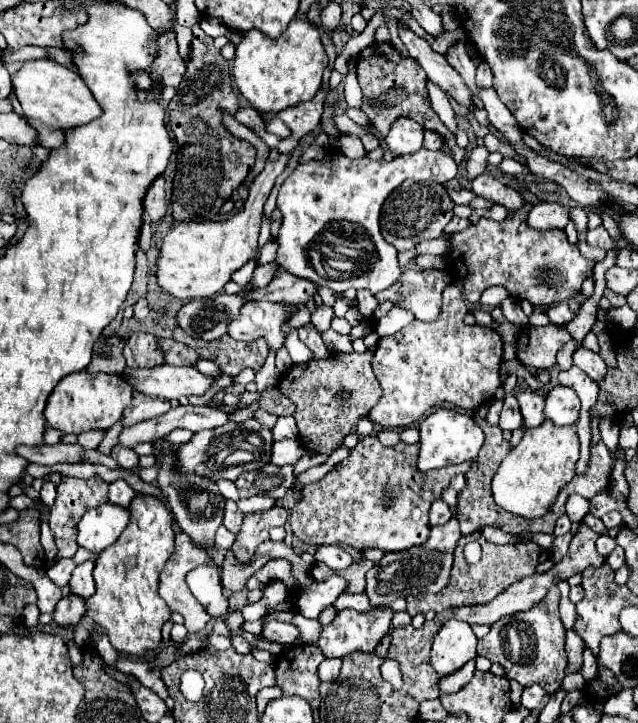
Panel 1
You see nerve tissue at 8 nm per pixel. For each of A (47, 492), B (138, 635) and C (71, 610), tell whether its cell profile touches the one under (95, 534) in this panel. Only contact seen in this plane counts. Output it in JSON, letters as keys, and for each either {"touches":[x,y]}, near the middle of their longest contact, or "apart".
{"A":"apart","B":{"touches":[118,536]},"C":"apart"}

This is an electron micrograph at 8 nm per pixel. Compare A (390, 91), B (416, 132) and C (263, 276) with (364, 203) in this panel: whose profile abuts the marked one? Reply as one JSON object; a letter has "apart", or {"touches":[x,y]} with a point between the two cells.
{"A":{"touches":[454,160]},"B":{"touches":[410,153]},"C":{"touches":[279,264]}}

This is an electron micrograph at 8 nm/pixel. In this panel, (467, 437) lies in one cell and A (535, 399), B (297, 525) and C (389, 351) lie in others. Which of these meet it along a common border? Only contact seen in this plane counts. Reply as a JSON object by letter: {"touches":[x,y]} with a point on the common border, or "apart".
{"A":"apart","B":{"touches":[436,468]},"C":{"touches":[441,406]}}

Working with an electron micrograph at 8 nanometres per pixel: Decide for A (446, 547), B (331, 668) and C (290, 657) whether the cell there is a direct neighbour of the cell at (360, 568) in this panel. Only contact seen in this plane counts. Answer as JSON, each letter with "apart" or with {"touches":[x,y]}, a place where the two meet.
{"A":{"touches":[365,577]},"B":"apart","C":"apart"}

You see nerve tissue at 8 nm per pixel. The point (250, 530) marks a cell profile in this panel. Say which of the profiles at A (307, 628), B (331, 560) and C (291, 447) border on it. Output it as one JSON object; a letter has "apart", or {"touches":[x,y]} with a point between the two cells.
{"A":"apart","B":"apart","C":"apart"}

